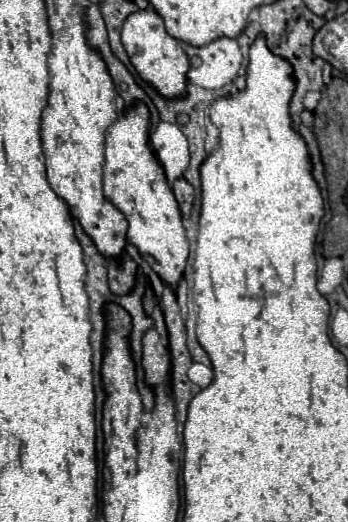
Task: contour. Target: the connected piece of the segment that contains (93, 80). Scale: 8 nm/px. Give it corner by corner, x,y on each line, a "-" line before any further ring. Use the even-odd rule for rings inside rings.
73,22
59,34
53,34
51,50
47,54
49,66
49,98
47,108
41,116
41,140
45,152
45,166
47,166
47,180
57,196
61,196
67,204
71,214
81,222
83,230
93,238
97,250
107,258
119,258
127,244
127,220
125,216
103,196
103,152
105,152
105,132
117,118
115,106
115,84
109,76
107,64
103,62
101,54
87,44
85,32
87,22

